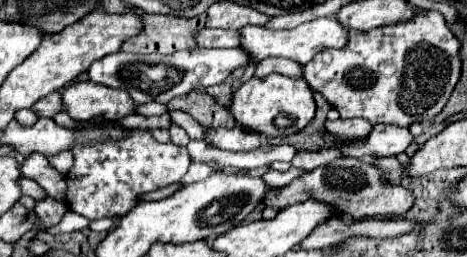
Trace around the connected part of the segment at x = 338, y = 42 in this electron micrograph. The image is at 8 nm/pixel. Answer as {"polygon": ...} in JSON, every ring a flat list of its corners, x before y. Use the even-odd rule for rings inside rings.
{"polygon":[[323,17,323,19,315,19,309,23,303,23,295,29,283,29,283,31,271,31,265,27,243,27,241,29,241,49,245,49,251,55,251,65,247,67,247,73,241,77,241,83,245,83,249,77,253,77,255,65,265,59,265,57,287,57,293,59,301,65,309,63,313,59,315,53,323,51,323,49,341,49,345,47,349,31,335,19,335,17]]}

